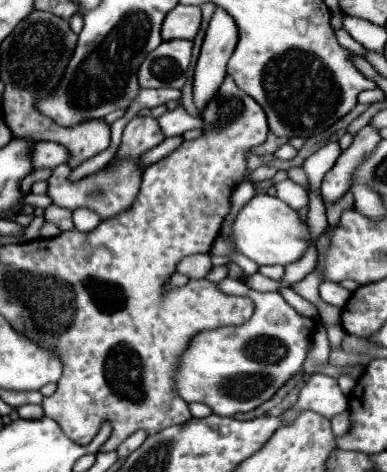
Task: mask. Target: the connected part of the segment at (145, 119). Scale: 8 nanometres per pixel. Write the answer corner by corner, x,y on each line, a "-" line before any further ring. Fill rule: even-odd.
134,116
122,134
122,144
116,156
140,156
164,140
158,120
150,116

